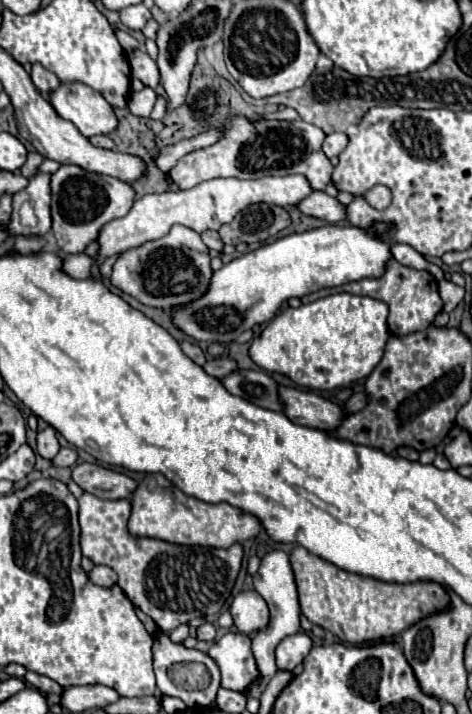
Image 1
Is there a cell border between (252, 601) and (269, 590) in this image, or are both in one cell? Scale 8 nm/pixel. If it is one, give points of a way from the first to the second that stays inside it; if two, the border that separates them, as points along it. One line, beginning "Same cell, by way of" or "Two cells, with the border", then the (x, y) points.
Two cells, with the border (252, 636), (259, 629), (266, 627), (270, 619), (267, 603), (254, 590)

